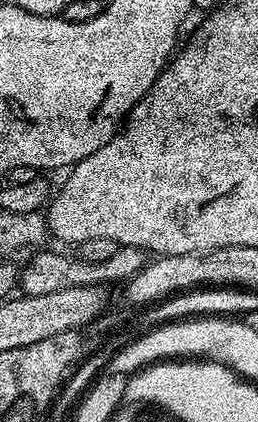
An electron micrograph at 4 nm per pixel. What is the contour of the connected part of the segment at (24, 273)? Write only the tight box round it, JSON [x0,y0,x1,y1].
[19,245,147,296]

